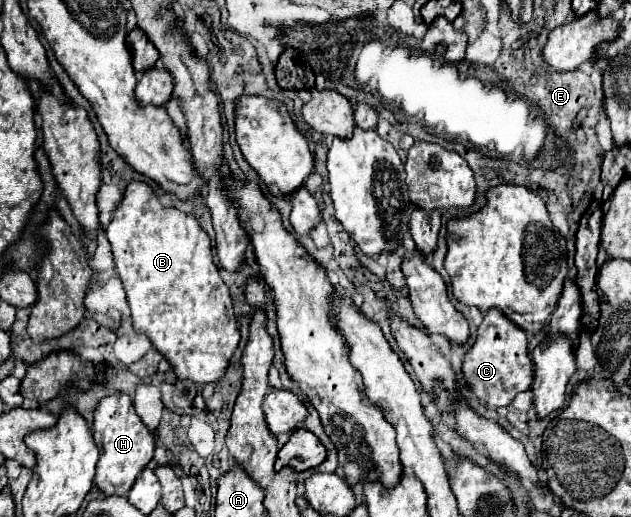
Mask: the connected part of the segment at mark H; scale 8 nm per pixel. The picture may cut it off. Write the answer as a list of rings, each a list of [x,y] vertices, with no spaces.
[[[116,392],[108,398],[102,398],[102,402],[94,412],[92,438],[96,446],[102,450],[96,466],[96,480],[94,480],[96,488],[104,496],[112,496],[112,494],[126,496],[130,492],[130,486],[134,486],[138,474],[146,468],[146,464],[154,456],[154,436],[142,424],[128,394]]]

